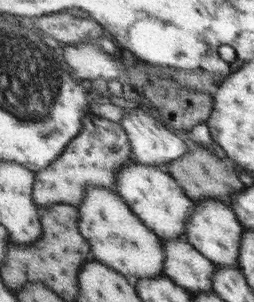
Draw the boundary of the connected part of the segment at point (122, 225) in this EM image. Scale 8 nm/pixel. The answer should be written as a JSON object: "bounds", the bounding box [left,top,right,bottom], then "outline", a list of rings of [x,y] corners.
{"bounds":[78,185,166,281],"outline":[[[90,185],[83,201],[84,203],[78,206],[82,217],[82,225],[79,224],[78,228],[90,242],[93,259],[112,267],[131,281],[156,279],[158,275],[165,275],[166,252],[163,240],[134,213],[117,191]]]}

